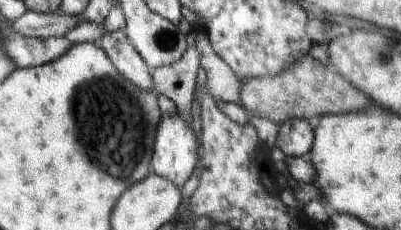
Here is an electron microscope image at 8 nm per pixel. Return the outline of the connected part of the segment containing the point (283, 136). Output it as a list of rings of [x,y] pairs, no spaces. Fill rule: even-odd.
[[[287,120],[278,126],[276,146],[286,156],[303,158],[305,153],[312,150],[311,145],[315,145],[313,131],[307,120]]]

